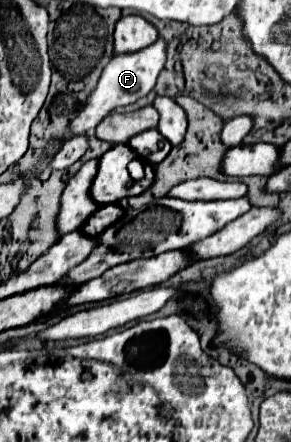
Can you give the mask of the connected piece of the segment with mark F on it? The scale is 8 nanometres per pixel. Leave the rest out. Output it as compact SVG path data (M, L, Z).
M157 38L151 46L139 50L139 52L131 52L131 54L115 54L113 60L105 66L99 84L95 86L95 90L91 92L91 96L87 98L85 106L81 108L81 112L77 114L77 118L71 124L71 134L69 136L79 136L79 134L91 134L95 130L95 126L115 108L119 106L127 106L133 104L135 100L147 96L153 86L155 80L159 76L159 72L163 70L167 62L167 40L165 38Z

